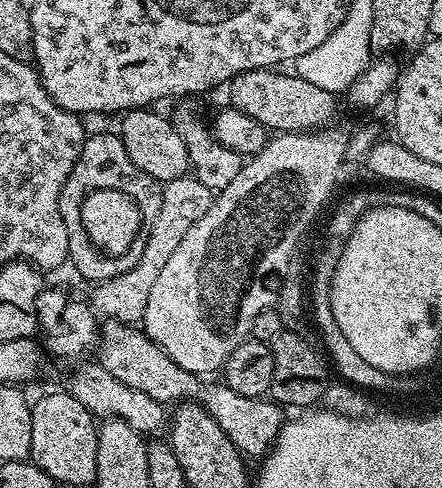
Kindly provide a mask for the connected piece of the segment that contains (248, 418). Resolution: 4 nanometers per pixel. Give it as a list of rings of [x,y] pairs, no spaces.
[[[106,320],[99,329],[95,357],[103,367],[107,367],[107,371],[111,371],[111,375],[115,375],[115,379],[119,379],[119,383],[127,383],[127,387],[151,395],[151,399],[163,406],[183,401],[199,402],[246,458],[264,458],[273,448],[273,441],[283,424],[282,406],[265,397],[239,395],[239,391],[231,391],[231,387],[220,380],[202,379],[191,371],[183,371],[183,367],[179,367],[179,363],[175,363],[175,359],[171,359],[171,355],[167,355],[167,351],[157,346],[140,328],[124,321]]]

